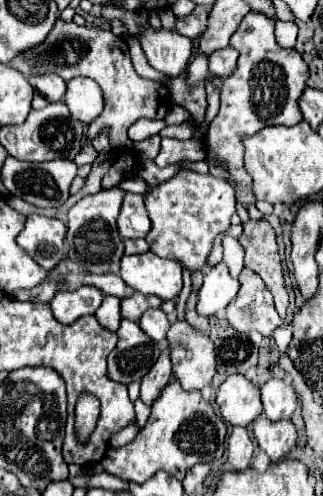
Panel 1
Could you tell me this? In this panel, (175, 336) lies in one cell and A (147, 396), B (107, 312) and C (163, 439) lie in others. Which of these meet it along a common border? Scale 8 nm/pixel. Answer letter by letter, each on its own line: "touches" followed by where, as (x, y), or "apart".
A: touches (170, 359)
B: apart
C: touches (182, 386)

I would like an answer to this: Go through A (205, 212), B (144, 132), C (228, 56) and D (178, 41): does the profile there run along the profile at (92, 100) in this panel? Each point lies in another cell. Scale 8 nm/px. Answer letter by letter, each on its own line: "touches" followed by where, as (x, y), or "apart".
A: apart
B: apart
C: apart
D: apart

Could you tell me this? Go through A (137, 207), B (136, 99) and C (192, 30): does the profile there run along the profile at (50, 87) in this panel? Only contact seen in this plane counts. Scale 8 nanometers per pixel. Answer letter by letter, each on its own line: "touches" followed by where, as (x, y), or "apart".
A: apart
B: touches (48, 72)
C: apart

